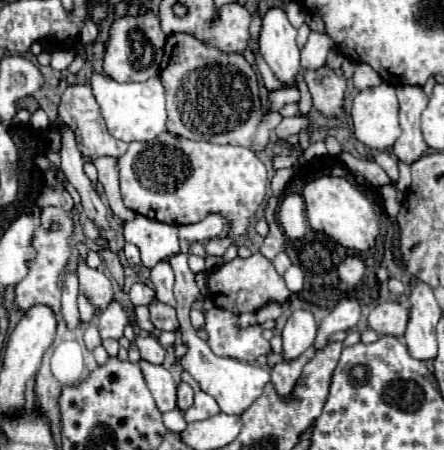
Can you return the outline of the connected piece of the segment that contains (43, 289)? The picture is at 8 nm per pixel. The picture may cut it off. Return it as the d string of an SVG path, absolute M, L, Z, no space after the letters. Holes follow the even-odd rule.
M47 207L43 209L43 227L35 233L35 249L37 249L37 259L31 263L31 271L27 273L27 277L17 285L17 305L27 311L33 305L45 303L49 307L53 307L53 311L61 309L61 287L59 287L59 279L67 269L69 257L71 257L71 247L69 247L69 239L73 235L73 221L71 215L67 211L61 211L57 207ZM57 223L57 229L51 231L51 225Z

